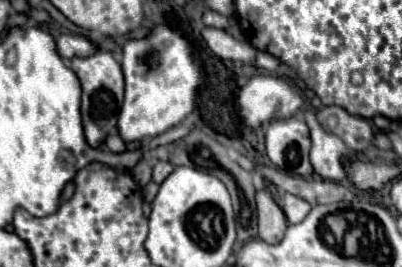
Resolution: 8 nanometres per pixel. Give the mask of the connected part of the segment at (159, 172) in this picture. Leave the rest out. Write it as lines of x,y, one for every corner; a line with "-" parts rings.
157,162
157,164
153,166
153,180
155,180
157,184
161,184
171,172
173,172
173,166
171,166
169,162

